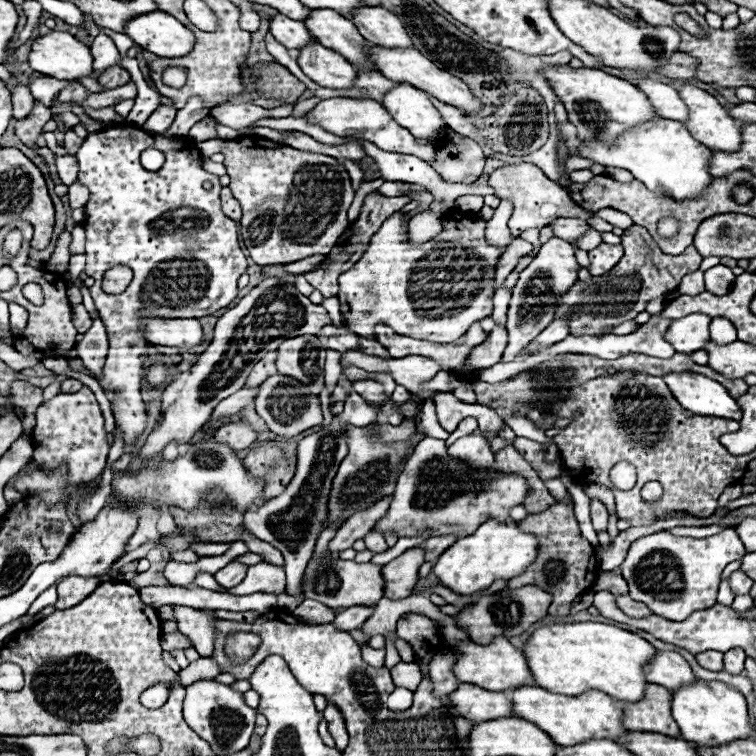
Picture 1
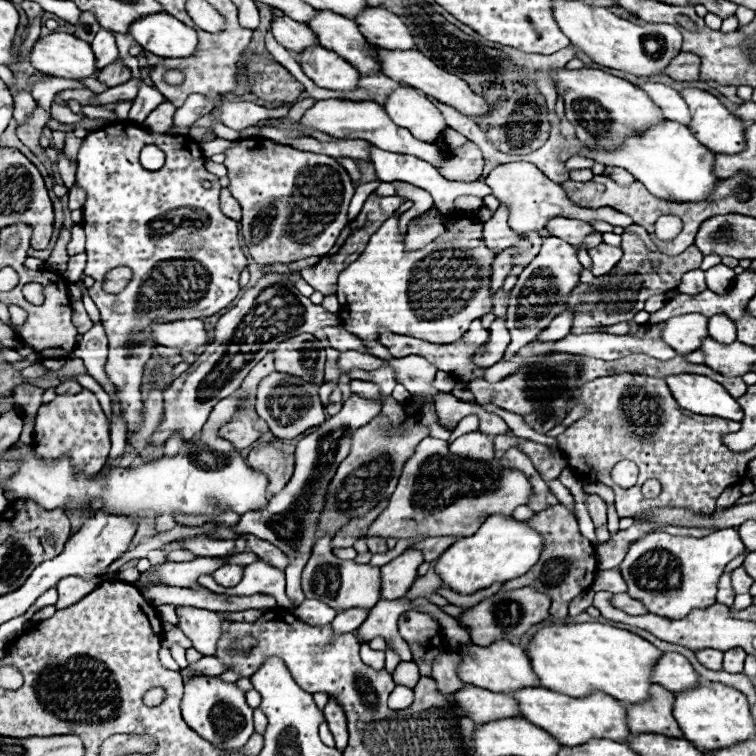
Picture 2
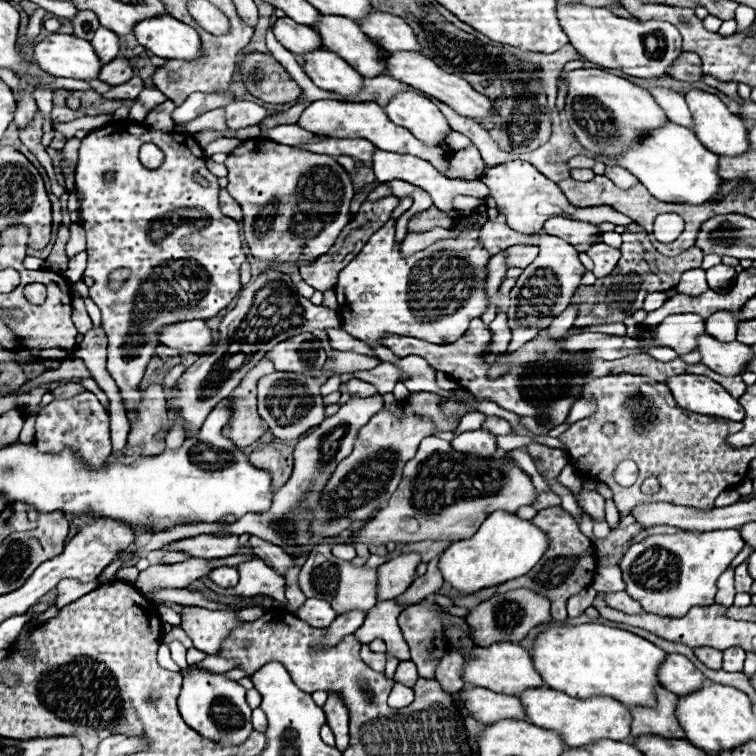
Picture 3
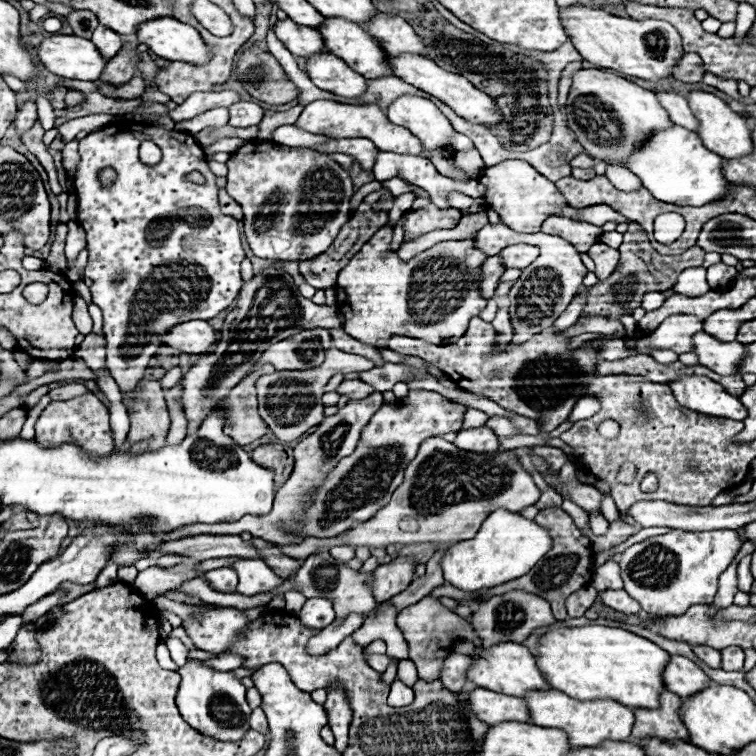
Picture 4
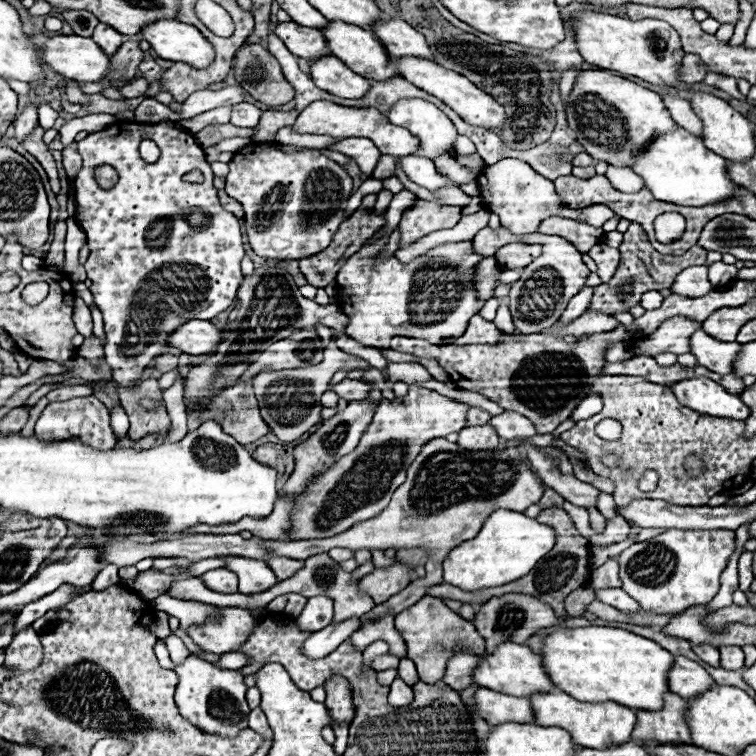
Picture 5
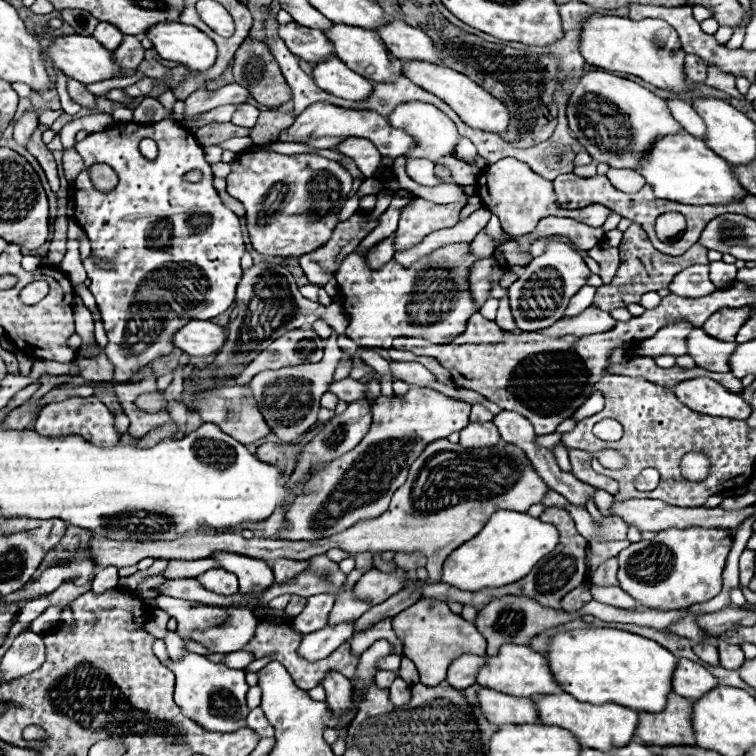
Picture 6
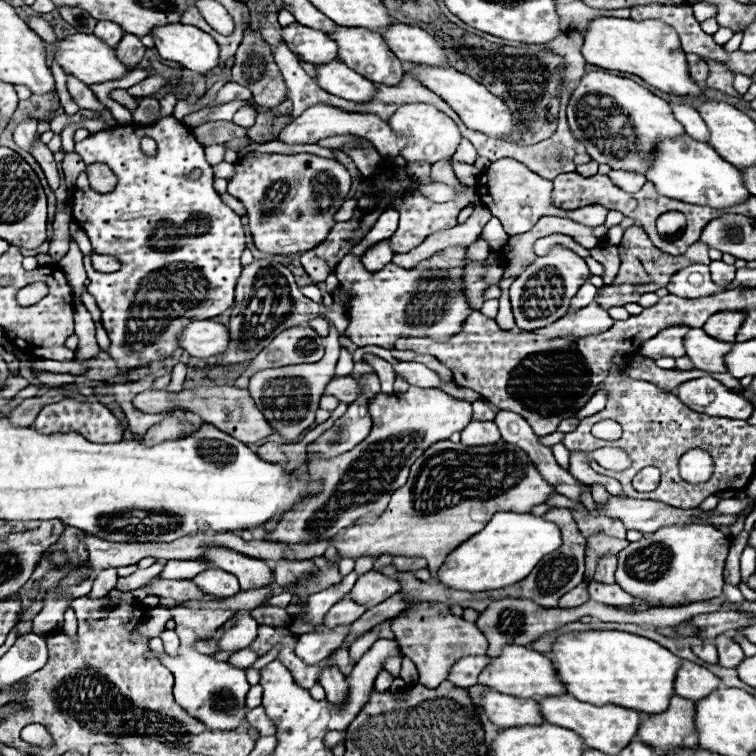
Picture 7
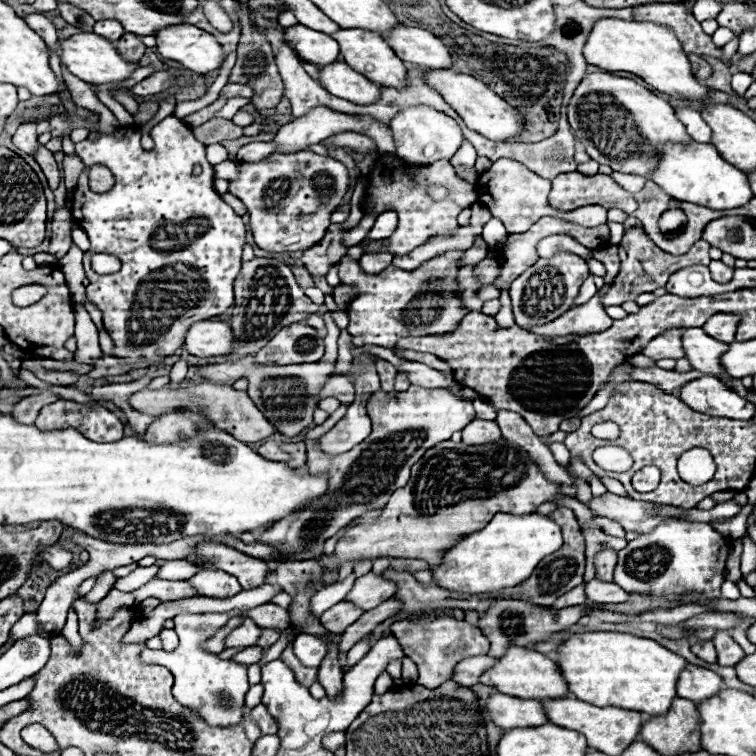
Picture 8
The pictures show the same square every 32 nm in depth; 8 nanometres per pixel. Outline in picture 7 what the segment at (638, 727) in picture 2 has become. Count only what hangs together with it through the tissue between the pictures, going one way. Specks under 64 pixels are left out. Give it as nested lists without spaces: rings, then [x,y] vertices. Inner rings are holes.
[[[674,694],[666,712],[642,714],[638,738],[640,742],[660,748],[662,752],[674,748],[698,748],[698,734],[694,728],[694,702]]]

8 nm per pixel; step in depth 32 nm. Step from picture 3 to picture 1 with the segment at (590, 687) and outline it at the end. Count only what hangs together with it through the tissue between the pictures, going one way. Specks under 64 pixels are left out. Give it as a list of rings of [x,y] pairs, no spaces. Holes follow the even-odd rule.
[[[572,622],[538,628],[522,646],[522,654],[540,688],[568,696],[600,690],[616,700],[636,702],[644,696],[644,686],[648,684],[642,666],[656,650],[640,636],[610,624]]]

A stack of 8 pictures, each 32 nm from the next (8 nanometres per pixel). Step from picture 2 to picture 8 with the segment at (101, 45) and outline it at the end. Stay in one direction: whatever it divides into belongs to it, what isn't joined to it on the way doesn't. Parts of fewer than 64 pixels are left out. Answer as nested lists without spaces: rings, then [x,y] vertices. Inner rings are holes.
[[[98,20],[94,24],[94,32],[104,36],[108,42],[118,42],[120,36],[124,34],[124,28],[116,20]]]

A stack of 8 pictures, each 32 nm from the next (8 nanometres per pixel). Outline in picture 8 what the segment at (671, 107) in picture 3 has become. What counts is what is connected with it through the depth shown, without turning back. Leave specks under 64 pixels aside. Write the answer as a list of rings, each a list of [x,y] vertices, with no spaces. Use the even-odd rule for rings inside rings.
[[[674,108],[678,120],[686,126],[688,134],[696,140],[696,142],[710,142],[712,138],[712,132],[708,128],[708,124],[702,120],[702,116],[692,110],[692,108]]]

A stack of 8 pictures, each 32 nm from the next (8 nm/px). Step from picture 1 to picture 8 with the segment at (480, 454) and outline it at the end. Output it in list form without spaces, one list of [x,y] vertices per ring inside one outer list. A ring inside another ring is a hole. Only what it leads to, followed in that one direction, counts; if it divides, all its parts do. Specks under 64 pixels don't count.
[[[472,420],[462,430],[464,444],[484,444],[484,442],[496,442],[500,438],[502,438],[502,434],[494,420]]]

